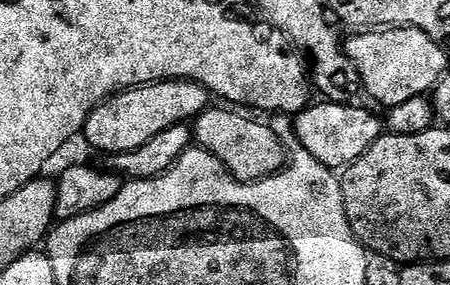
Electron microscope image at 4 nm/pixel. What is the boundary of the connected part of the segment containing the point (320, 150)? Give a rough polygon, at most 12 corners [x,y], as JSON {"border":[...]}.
{"border":[[354,102],[311,103],[294,120],[298,148],[345,170],[384,135]]}

